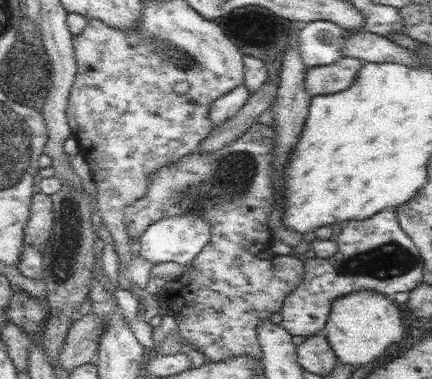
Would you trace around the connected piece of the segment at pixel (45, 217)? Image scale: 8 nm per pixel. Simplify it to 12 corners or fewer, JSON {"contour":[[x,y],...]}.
{"contour":[[37,193],[31,200],[24,242],[41,251],[53,235],[53,203]]}

